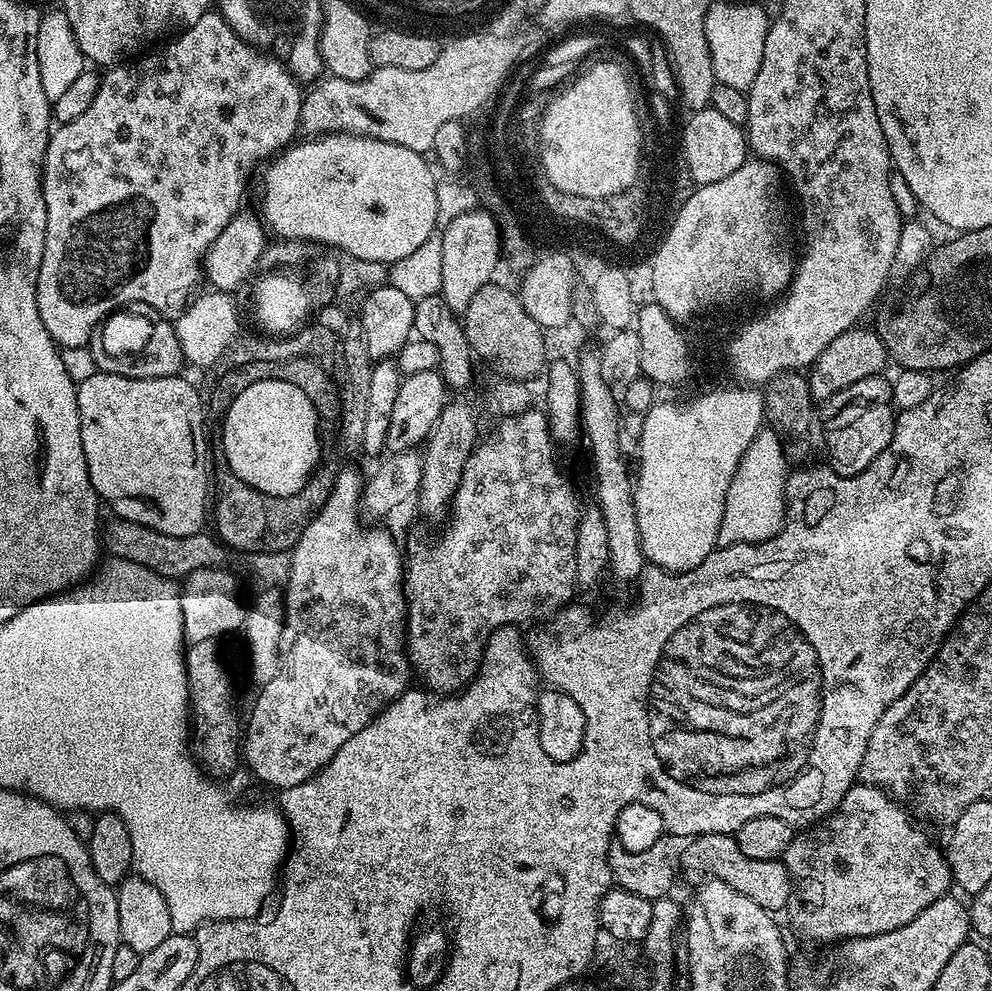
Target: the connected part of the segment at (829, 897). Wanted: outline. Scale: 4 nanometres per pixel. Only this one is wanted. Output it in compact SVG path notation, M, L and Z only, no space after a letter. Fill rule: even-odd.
M860 782L822 822L793 835L782 859L792 879L786 917L794 931L801 932L808 940L828 945L886 934L906 926L906 922L914 922L930 902L949 895L953 882L947 855L903 811L907 812L881 788Z

